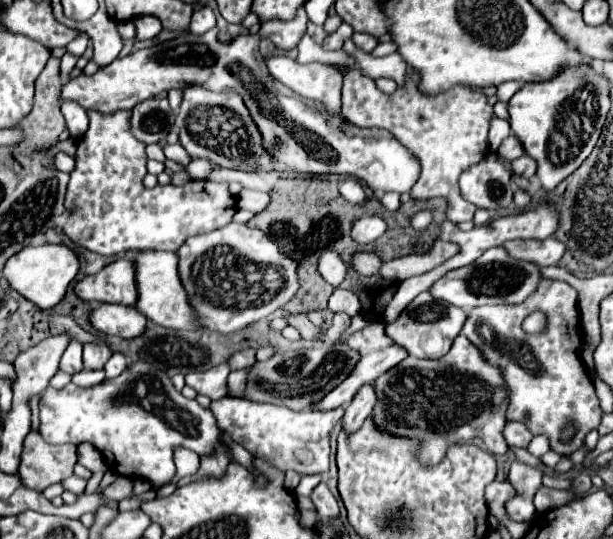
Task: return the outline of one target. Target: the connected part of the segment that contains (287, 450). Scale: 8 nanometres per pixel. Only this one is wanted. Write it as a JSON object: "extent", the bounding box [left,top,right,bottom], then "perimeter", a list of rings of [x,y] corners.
{"extent":[210,397,342,475],"perimeter":[[[222,397],[210,403],[210,411],[216,417],[216,425],[228,433],[234,441],[238,441],[244,449],[248,449],[256,457],[266,457],[278,469],[294,469],[300,475],[326,473],[328,457],[330,457],[330,433],[334,425],[342,417],[342,409],[334,409],[330,413],[322,411],[292,411],[288,407],[272,405],[272,403],[256,403],[250,399],[238,397]]]}

